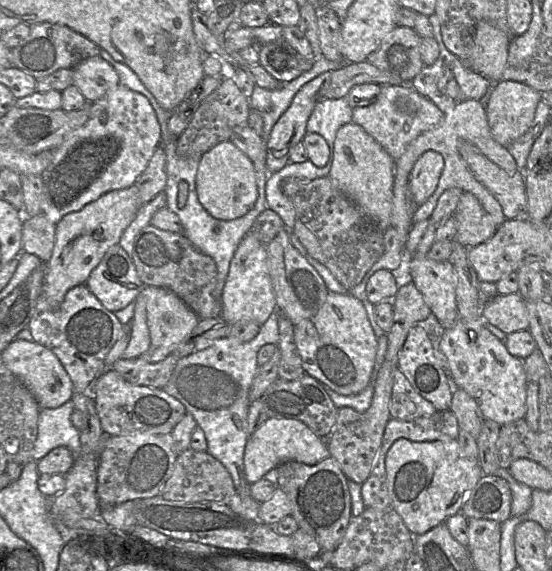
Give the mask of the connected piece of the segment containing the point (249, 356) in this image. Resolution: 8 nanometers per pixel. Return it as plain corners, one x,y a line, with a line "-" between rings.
275,310
266,322
260,326
258,334
250,341
241,343
232,337
217,339
212,345
204,347
188,356
181,357
172,373
172,376
163,391
178,399
184,406
187,413
195,419
207,440
207,452
220,461
230,473
235,493
228,502
229,508
236,514
255,522
261,522
258,511
260,503
257,502
250,492
251,484
247,481
244,469
244,451
249,438
247,415
250,407
249,390
258,370
257,354
259,349
266,344
278,346
279,311

